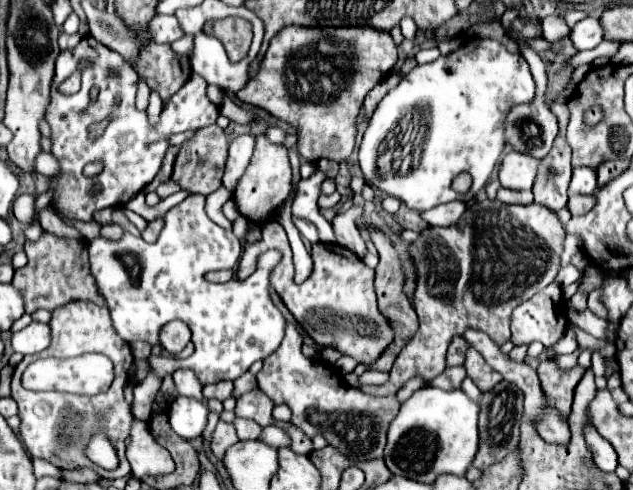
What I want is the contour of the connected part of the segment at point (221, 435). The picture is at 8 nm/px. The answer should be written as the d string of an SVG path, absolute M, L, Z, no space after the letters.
M220 419L218 425L216 425L216 429L214 429L214 433L212 433L212 443L210 443L212 453L214 453L218 459L222 459L222 457L224 457L224 451L226 451L230 445L234 445L234 443L238 443L234 425L232 425L232 423L224 423L224 421Z

